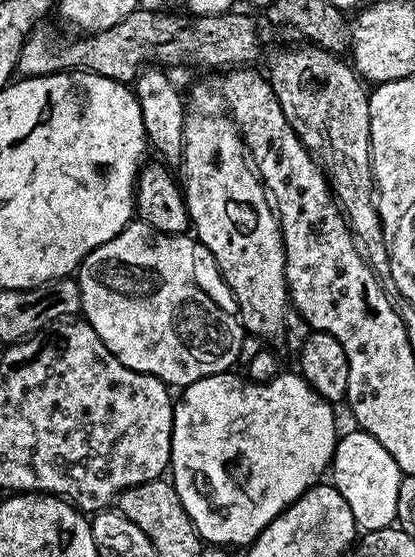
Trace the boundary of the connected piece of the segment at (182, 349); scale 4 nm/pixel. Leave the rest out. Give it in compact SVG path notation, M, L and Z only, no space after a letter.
M130 222L120 231L117 236L110 238L102 246L98 246L90 253L78 269L78 283L80 285L80 311L83 319L102 338L106 350L135 372L145 372L151 376L157 376L159 380L164 381L169 386L183 386L198 382L198 378L213 376L219 372L229 371L233 367L232 363L240 356L240 347L244 344L246 333L240 317L236 310L236 300L232 297L232 291L228 288L228 283L222 278L222 274L216 265L214 254L206 250L206 246L201 244L192 234L181 234L171 236L165 232L156 232L149 224L143 222Z

